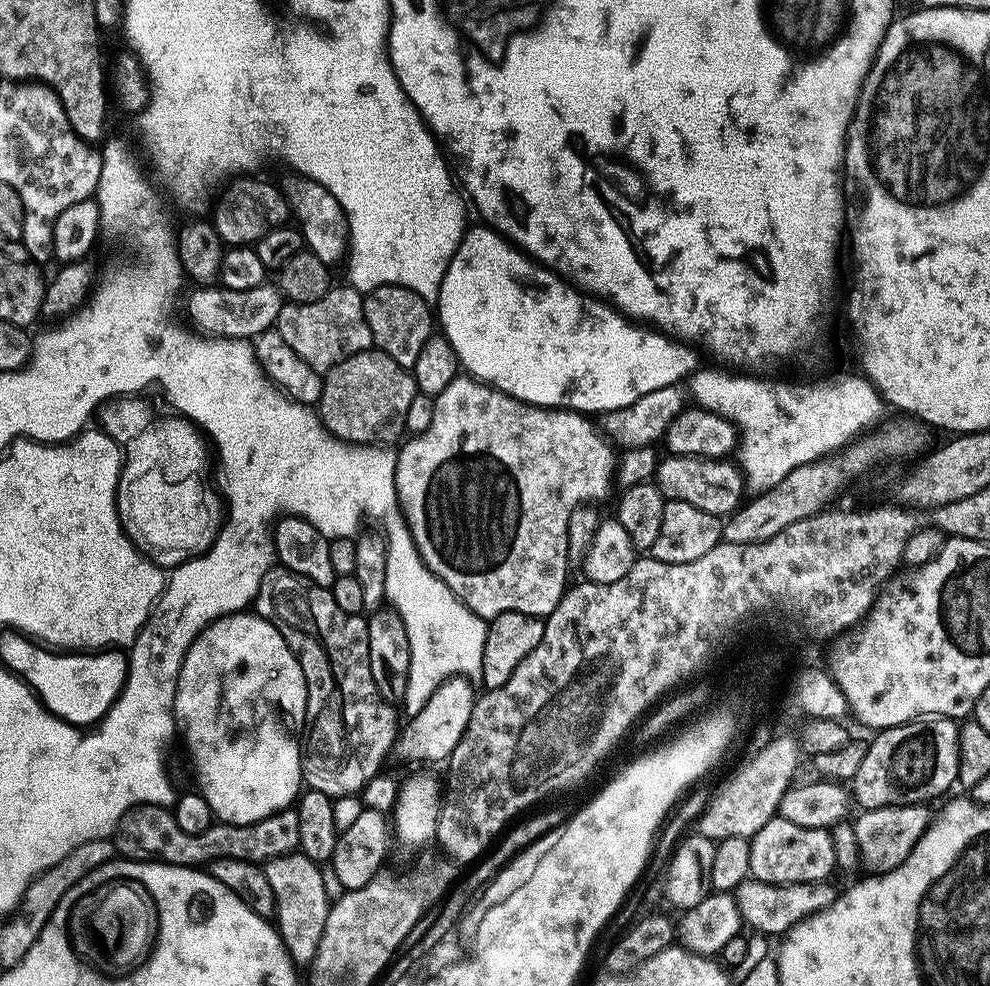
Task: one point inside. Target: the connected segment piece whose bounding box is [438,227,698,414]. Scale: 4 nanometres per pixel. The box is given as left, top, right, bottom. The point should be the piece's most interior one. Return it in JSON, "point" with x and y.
{"point":[509,330]}

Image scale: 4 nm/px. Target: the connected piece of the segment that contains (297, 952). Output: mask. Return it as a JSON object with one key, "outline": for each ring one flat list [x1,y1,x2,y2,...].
{"outline":[[297,850,290,853,289,856,276,856,273,860,267,861,263,865,266,878,270,882,270,890,274,890,276,899,276,914,274,917,275,927,278,929,284,949,292,958,293,965,300,964,311,965,316,959,316,951,320,945,322,934,326,930,326,918,330,907,328,900,328,888,324,885,324,876,321,869,311,860,306,858,303,852]]}

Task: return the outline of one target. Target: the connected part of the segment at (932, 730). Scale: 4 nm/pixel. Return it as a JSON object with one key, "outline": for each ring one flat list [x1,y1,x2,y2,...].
{"outline":[[936,718,916,727,908,730,913,732,905,736,899,736,901,733,896,730,881,731,877,735,880,737,867,745,865,758,850,781,854,800,856,796,861,809,932,802,928,800,942,795,948,787,956,784,960,761,960,733,957,725,951,719]]}

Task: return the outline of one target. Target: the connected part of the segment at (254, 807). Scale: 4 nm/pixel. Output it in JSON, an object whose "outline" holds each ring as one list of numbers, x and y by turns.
{"outline":[[233,614,222,620,217,620,215,624,210,624,205,628,204,633,192,644,192,649,188,651,184,659,180,676,176,680,176,697,172,703,175,719,178,721,179,727,180,724,184,727,184,744,188,747,188,756,192,759,197,774,200,775,199,791,206,798,208,805,211,806,212,815,217,821,235,826,257,824,260,820,265,820,267,816,272,816,276,812,283,812,301,795,301,732,304,726,304,711,306,710,306,698,308,697,302,666,298,662,296,653,290,650,290,646,282,638,282,634,270,621,264,619,263,615,248,615]]}

